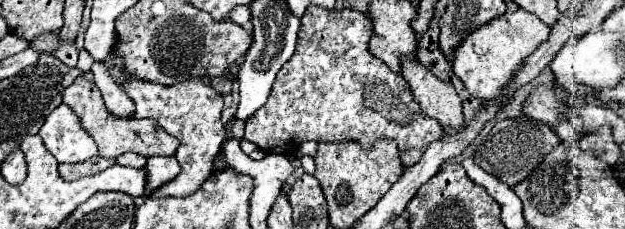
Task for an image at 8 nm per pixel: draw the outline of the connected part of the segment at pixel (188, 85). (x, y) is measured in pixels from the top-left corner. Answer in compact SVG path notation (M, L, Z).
M110 50L104 64L112 80L120 84L124 92L132 98L136 108L134 116L154 118L168 134L172 134L180 142L176 156L182 166L182 172L174 178L174 182L168 182L152 196L188 196L196 192L202 186L202 182L210 176L212 160L216 158L226 136L224 124L220 122L222 94L214 90L204 78L192 78L186 82L178 82L174 86L162 86L158 82L142 82L138 78L130 78L130 74L124 74L124 66L122 66L122 58L118 58L118 50Z

